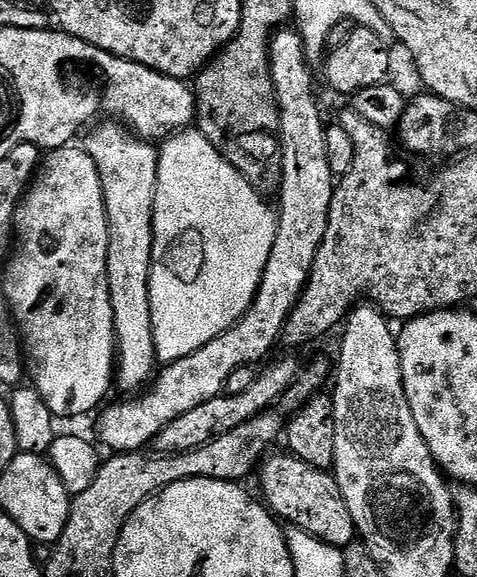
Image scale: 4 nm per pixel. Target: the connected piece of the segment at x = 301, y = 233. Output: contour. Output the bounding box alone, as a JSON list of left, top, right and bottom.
[99,26,334,453]

